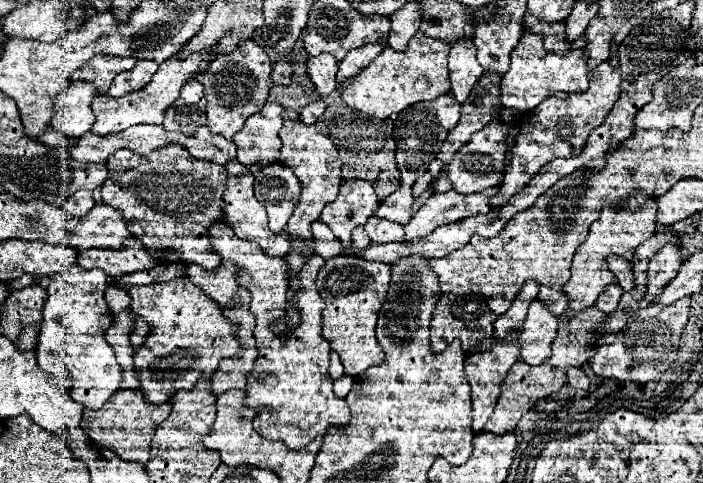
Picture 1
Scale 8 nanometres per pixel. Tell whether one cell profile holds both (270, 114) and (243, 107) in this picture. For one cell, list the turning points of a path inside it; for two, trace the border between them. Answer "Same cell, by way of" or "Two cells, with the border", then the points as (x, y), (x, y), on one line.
Two cells, with the border (232, 141), (232, 138), (237, 133), (240, 133), (240, 130), (243, 130), (247, 119), (252, 114), (260, 112), (268, 101)

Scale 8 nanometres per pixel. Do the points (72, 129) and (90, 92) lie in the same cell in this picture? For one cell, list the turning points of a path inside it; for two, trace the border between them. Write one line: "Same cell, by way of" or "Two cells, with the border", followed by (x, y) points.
Same cell, by way of (82, 109)

